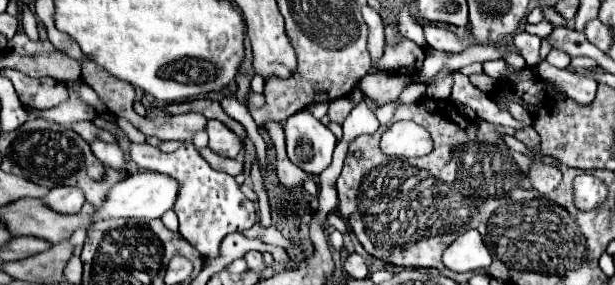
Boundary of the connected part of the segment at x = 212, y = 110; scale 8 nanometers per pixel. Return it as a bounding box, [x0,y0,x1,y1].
[163,99,247,143]

